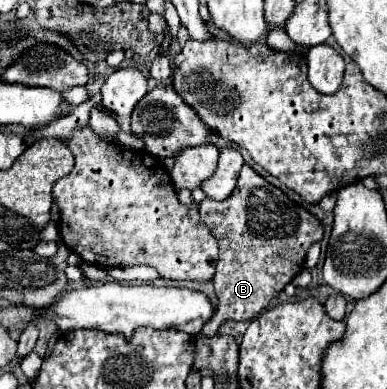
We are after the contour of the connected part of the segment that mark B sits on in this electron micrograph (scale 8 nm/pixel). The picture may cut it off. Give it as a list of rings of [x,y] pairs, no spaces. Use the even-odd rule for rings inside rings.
[[[243,165],[237,187],[225,201],[205,197],[199,213],[219,243],[219,261],[213,279],[219,309],[199,333],[205,337],[213,337],[225,319],[251,321],[261,315],[305,267],[307,249],[323,237],[321,223],[309,211],[267,183],[249,165]]]

